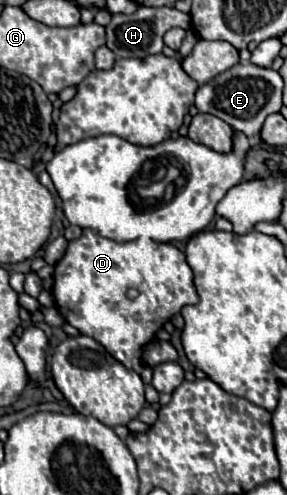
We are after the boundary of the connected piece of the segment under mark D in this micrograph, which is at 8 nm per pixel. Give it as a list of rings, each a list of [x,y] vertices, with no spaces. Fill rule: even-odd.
[[[84,232],[82,238],[72,240],[72,242],[68,244],[66,254],[64,254],[64,258],[58,262],[56,272],[54,272],[54,288],[52,288],[52,294],[56,296],[58,310],[66,316],[66,320],[68,320],[72,326],[76,326],[82,334],[86,334],[86,336],[98,340],[116,360],[120,360],[124,366],[128,366],[128,368],[132,368],[132,370],[136,370],[136,372],[142,370],[142,352],[144,352],[144,346],[146,346],[150,340],[156,338],[156,332],[170,320],[170,316],[176,314],[176,312],[180,312],[182,306],[186,306],[186,304],[196,304],[196,302],[198,302],[198,294],[196,294],[196,288],[194,288],[194,274],[192,274],[190,266],[186,264],[184,254],[182,254],[176,246],[172,246],[172,244],[160,244],[160,242],[152,242],[152,240],[134,240],[134,242],[124,242],[124,244],[120,244],[120,242],[114,242],[114,240],[106,240],[106,238],[98,236],[96,232]],[[130,288],[134,288],[134,290],[138,292],[136,298],[128,298],[128,296],[126,296]]]

